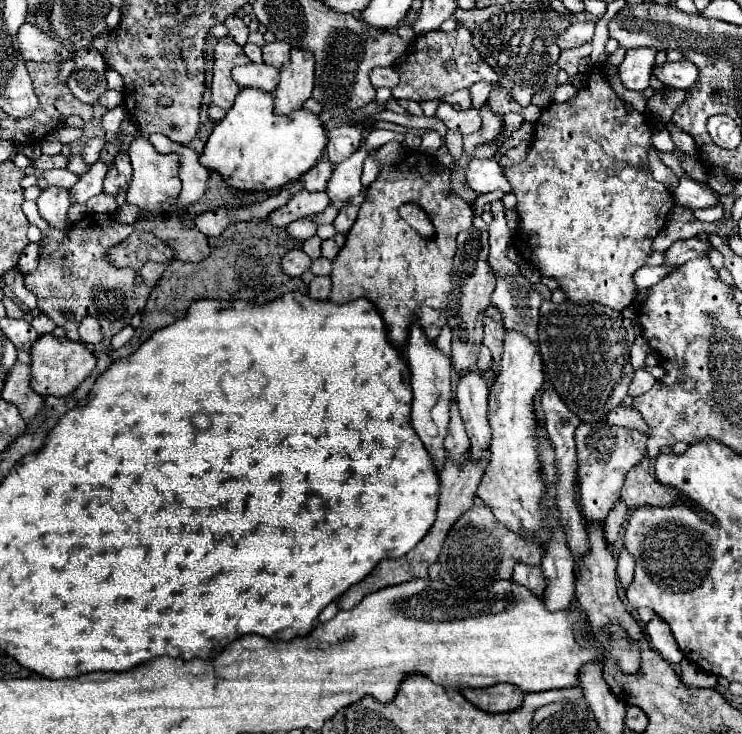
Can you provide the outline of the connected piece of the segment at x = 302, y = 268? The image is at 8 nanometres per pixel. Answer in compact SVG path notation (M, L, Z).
M292 250L284 256L284 260L280 262L284 272L288 272L288 276L302 276L308 268L310 268L310 258L302 252L302 250Z

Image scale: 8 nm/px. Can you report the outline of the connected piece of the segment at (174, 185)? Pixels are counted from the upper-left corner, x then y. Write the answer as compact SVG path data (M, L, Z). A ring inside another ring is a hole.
M136 138L134 142L130 142L128 156L130 156L130 162L134 168L134 176L126 190L126 202L130 202L132 206L142 210L138 218L154 218L154 216L162 214L164 202L178 198L178 194L180 194L178 156L176 154L166 154L166 156L158 154L146 138Z

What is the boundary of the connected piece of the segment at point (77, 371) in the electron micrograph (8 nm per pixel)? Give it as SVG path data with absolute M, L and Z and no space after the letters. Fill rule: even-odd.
M54 334L40 336L36 340L36 344L32 346L32 350L30 350L30 358L32 358L30 386L42 398L46 398L46 396L58 396L58 398L68 396L96 368L96 358L94 358L94 354L90 350L86 350L82 344L72 342L68 338L56 338Z

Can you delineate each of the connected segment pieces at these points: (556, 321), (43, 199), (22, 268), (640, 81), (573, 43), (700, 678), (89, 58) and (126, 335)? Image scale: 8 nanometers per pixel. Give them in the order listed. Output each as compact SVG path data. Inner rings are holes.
M550 300L543 301L540 306L538 346L546 376L568 408L586 424L604 422L606 416L628 396L634 376L630 364L634 338L636 332L632 330L632 320L608 306L596 302L582 305L564 301L556 304Z
M48 186L38 196L36 204L38 204L40 216L48 222L50 228L56 228L60 232L66 232L70 228L70 222L68 222L70 198L68 198L68 190L66 188Z
M30 243L21 254L17 269L23 274L32 272L39 264L39 244Z
M630 48L618 66L618 74L626 88L646 90L650 86L652 68L656 64L656 48Z
M576 22L558 38L558 44L562 50L576 48L590 42L592 36L594 36L594 22Z
M682 660L680 662L682 666L682 674L680 674L680 682L686 686L686 688L714 688L718 678L716 676L710 676L708 672L700 672L698 666L694 666L690 660Z
M80 48L74 52L74 64L76 68L66 84L78 100L94 104L108 90L104 58L92 48Z
M126 326L126 328L122 328L122 330L112 338L112 348L120 348L120 346L124 346L126 342L130 342L132 336L134 336L134 332L136 332L134 326Z

